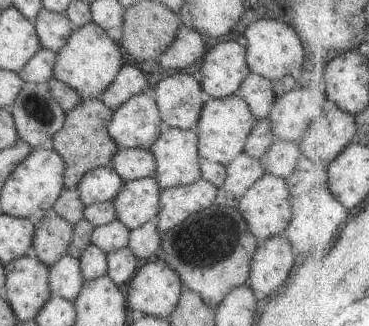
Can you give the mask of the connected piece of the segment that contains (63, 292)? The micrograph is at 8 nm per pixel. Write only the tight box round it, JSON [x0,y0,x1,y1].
[47,254,82,302]

